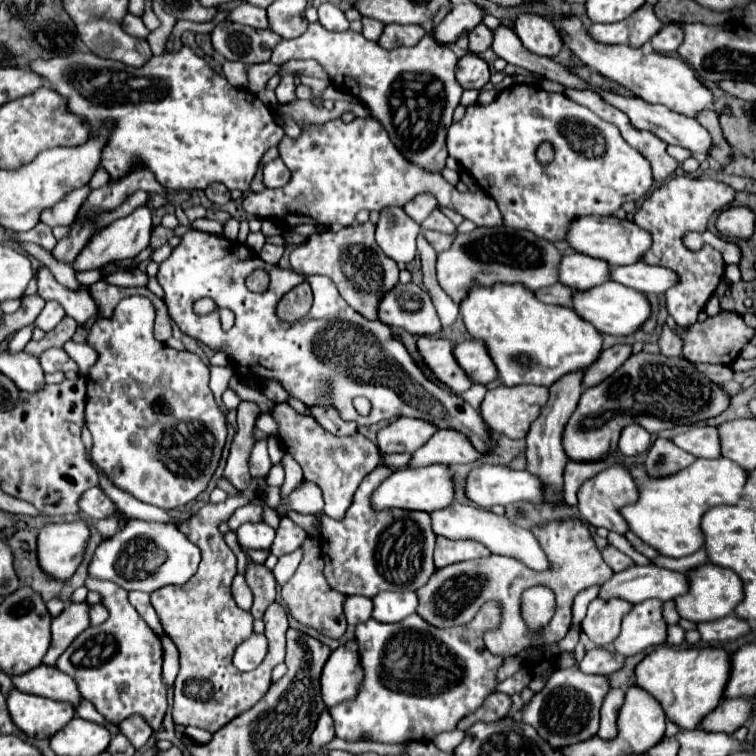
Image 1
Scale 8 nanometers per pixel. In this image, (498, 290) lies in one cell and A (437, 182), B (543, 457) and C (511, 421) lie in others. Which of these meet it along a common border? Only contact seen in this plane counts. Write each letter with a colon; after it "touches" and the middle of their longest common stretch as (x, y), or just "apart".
A: apart
B: touches (565, 374)
C: touches (525, 384)

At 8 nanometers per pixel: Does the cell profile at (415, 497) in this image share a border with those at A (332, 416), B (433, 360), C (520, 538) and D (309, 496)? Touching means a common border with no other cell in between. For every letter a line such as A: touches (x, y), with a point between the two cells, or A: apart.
A: apart
B: apart
C: touches (441, 508)
D: apart

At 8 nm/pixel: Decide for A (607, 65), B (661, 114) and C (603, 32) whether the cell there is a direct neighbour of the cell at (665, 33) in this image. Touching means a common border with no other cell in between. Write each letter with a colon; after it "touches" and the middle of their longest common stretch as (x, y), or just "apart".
A: touches (661, 52)
B: apart
C: touches (656, 32)

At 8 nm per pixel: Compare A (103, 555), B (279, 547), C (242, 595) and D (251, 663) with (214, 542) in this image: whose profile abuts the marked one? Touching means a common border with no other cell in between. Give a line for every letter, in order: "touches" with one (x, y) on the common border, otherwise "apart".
A: touches (198, 564)
B: apart
C: touches (233, 596)
D: touches (236, 666)

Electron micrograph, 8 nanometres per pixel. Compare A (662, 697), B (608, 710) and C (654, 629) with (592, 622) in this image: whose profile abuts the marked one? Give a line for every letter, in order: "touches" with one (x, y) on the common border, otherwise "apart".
A: apart
B: apart
C: touches (622, 622)

